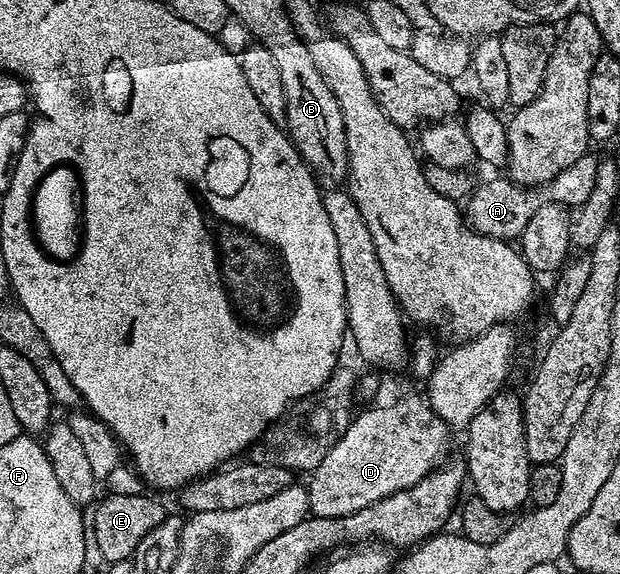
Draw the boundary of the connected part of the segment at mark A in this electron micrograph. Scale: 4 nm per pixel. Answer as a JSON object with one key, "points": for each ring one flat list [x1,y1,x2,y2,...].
{"points":[[587,155,576,159,572,167,560,171,556,179,552,179,546,185,523,187,505,176,494,177,487,185,479,184,470,194,464,205,464,217,470,228,480,235,500,239,501,241,513,242,521,238,524,227,528,227,528,219,540,211,545,205,564,205,567,207,581,207,592,195,592,187,596,179,599,158]]}

